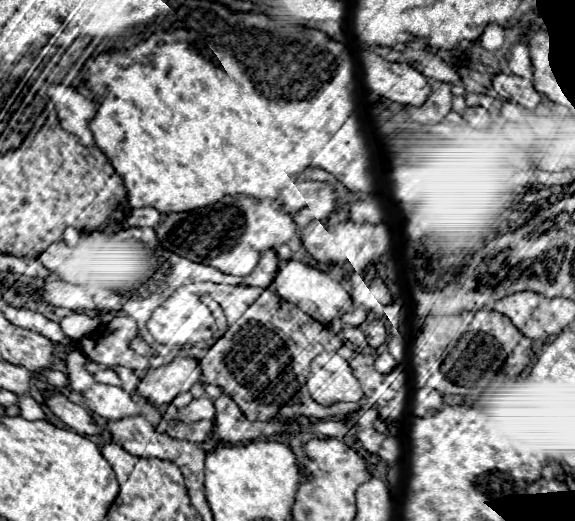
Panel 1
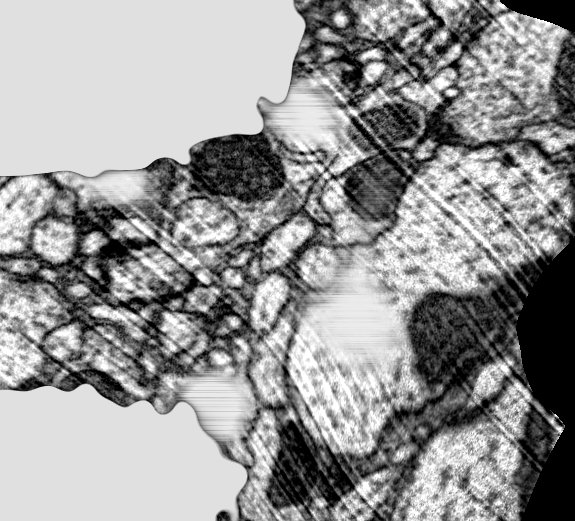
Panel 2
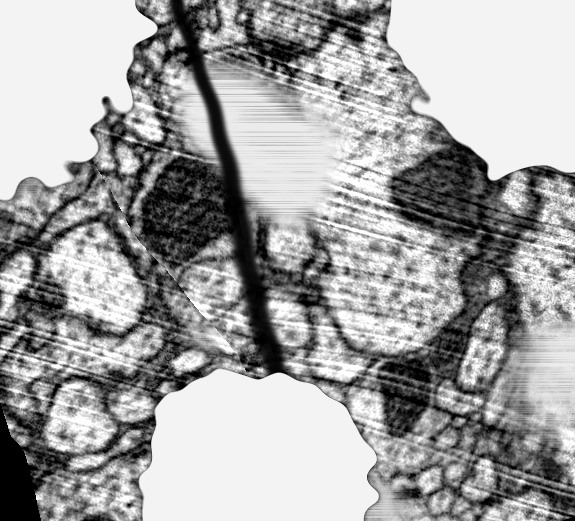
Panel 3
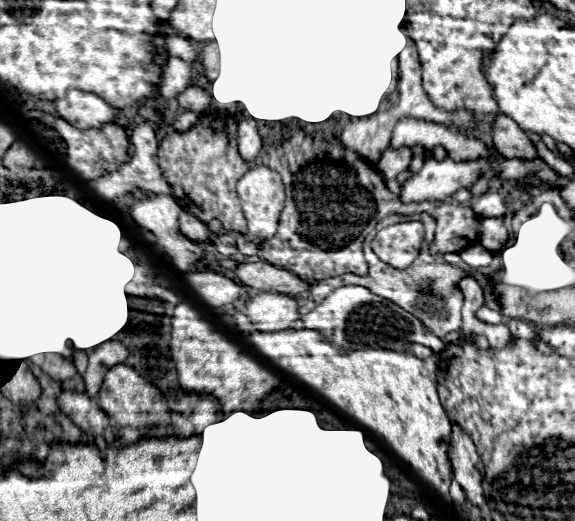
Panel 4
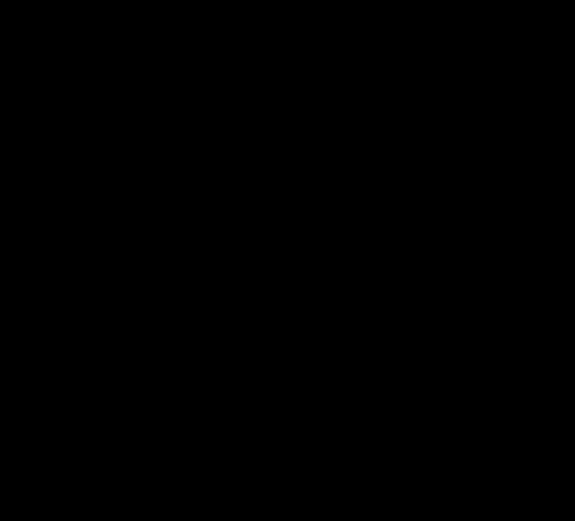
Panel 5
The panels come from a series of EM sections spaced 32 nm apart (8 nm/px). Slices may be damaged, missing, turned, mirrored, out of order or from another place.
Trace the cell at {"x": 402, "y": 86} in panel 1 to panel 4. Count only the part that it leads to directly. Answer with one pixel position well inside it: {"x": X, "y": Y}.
{"x": 129, "y": 399}

